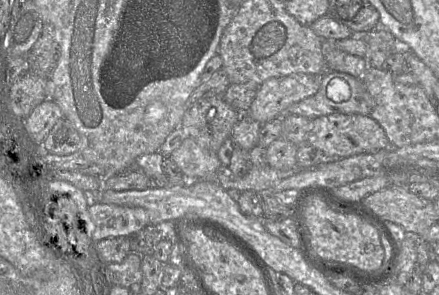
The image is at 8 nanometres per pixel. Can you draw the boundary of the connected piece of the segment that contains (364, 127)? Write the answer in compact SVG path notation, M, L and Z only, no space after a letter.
M335 113L312 121L306 142L323 152L328 158L347 158L358 154L376 153L390 148L385 131L370 115Z

